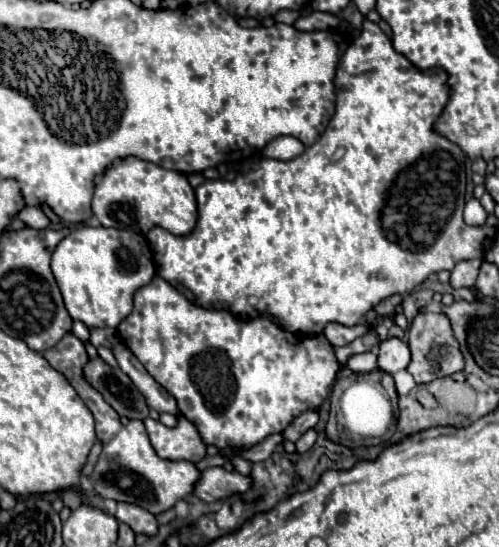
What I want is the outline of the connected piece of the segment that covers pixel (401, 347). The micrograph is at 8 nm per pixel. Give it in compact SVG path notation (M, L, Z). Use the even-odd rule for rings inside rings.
M387 338L383 340L379 346L377 346L377 364L383 372L389 372L389 374L395 374L399 370L405 370L411 362L411 356L409 356L409 348L403 340L399 338Z

